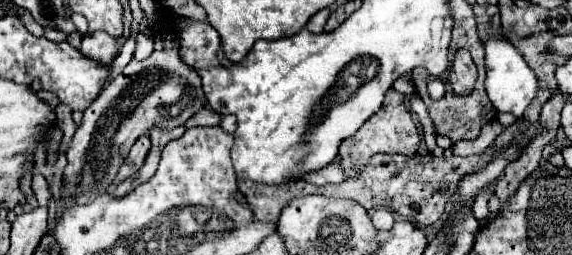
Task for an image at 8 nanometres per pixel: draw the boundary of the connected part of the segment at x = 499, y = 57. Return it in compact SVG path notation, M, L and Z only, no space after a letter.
M492 36L484 42L484 48L486 48L486 94L492 106L498 112L512 112L516 118L522 118L524 110L536 96L538 84L534 72L510 42L498 42L498 38Z

